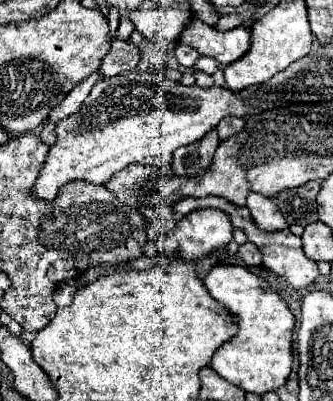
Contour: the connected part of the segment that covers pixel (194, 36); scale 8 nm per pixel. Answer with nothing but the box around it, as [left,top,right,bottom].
[181,17,251,65]

